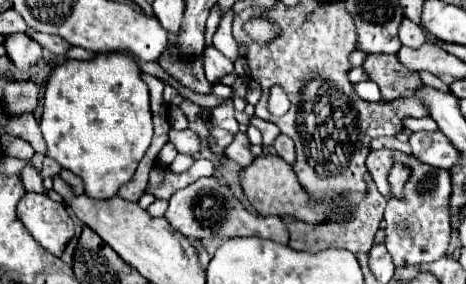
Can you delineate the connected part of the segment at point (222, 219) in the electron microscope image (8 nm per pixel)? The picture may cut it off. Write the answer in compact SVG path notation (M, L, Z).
M214 176L200 178L196 184L190 184L188 188L176 192L170 200L170 206L166 210L166 220L182 232L188 238L220 238L220 236L256 236L256 238L268 238L278 244L288 244L288 228L280 216L258 216L242 208L238 198L228 186L220 186Z

